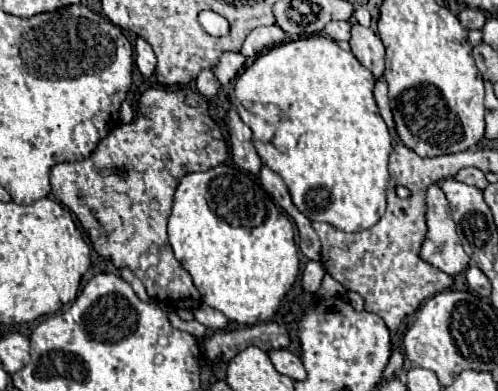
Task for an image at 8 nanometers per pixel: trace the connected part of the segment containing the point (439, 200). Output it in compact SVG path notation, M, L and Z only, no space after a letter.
M436 184L428 186L428 190L426 190L426 226L428 226L426 238L420 246L418 256L424 262L428 262L430 266L434 266L434 268L438 268L438 270L442 270L450 276L456 276L458 272L462 272L468 266L470 258L466 256L466 252L462 248L462 242L456 234L456 226L454 226L454 220L452 220L452 214L450 214L448 200L446 200L444 192L440 190L440 186L436 186Z

